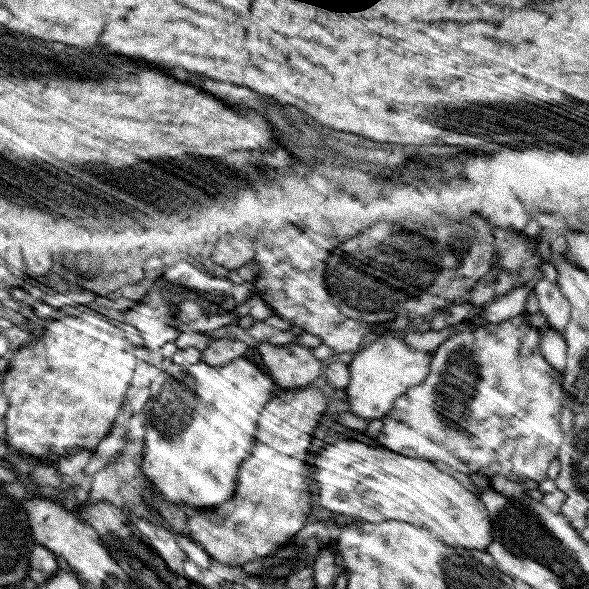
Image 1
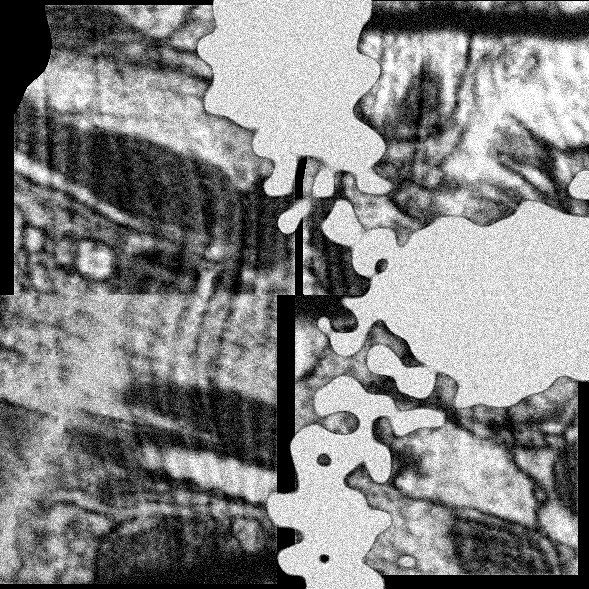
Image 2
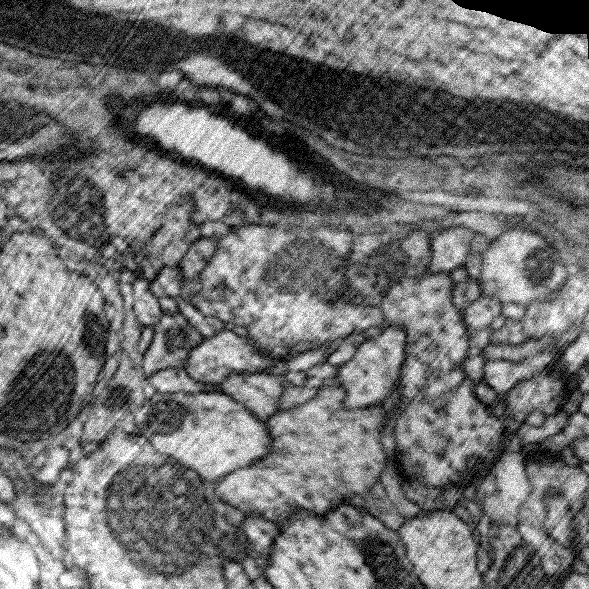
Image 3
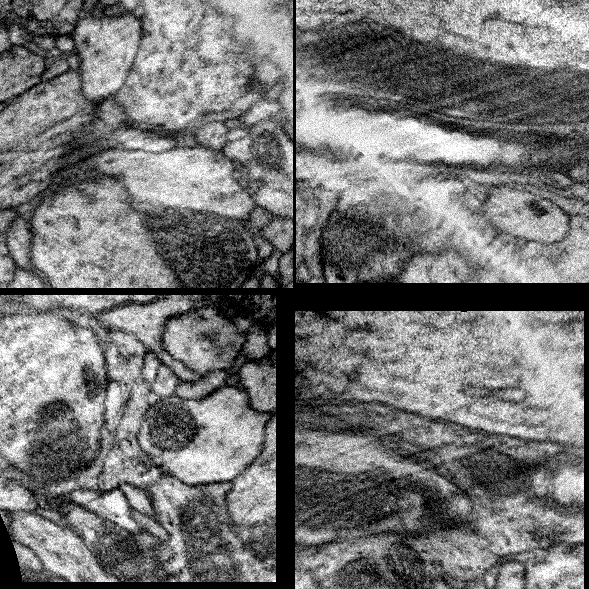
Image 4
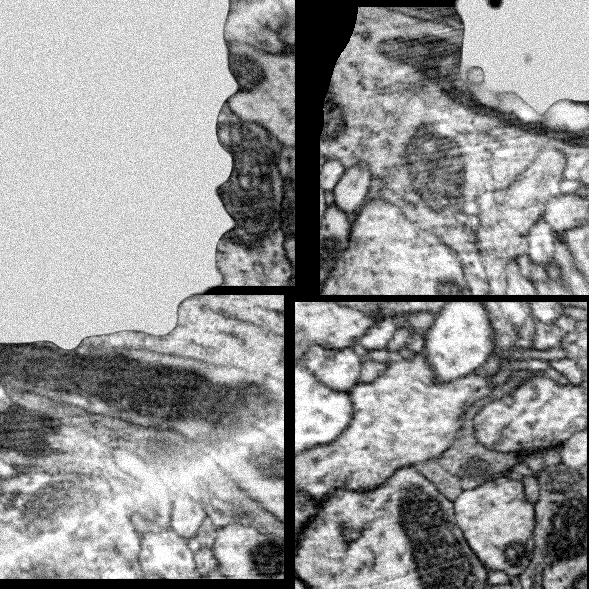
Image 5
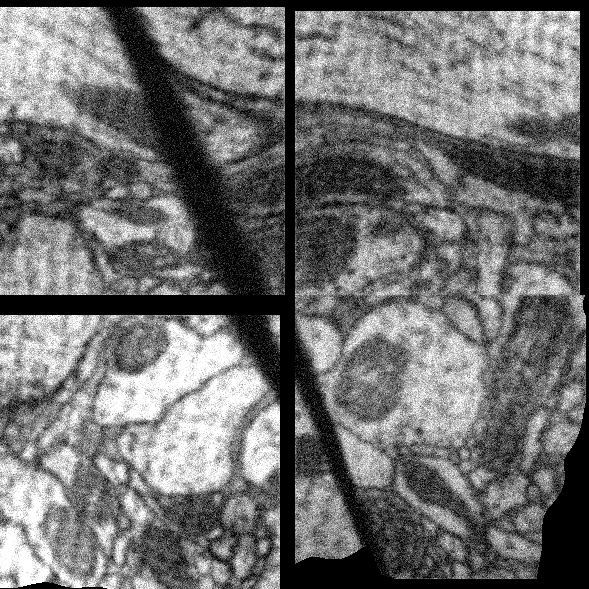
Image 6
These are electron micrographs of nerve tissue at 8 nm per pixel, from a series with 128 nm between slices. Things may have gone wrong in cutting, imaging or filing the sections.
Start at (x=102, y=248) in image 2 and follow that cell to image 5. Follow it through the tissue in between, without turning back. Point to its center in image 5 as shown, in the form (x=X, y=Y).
(x=350, y=194)

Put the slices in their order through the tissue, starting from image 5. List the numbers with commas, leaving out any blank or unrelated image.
5, 3, 4, 2, 1, 6

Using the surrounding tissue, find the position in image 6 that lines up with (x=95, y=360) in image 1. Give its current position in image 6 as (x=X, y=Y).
(x=62, y=258)

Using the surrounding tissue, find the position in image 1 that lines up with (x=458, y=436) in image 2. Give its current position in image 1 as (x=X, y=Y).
(x=425, y=472)

